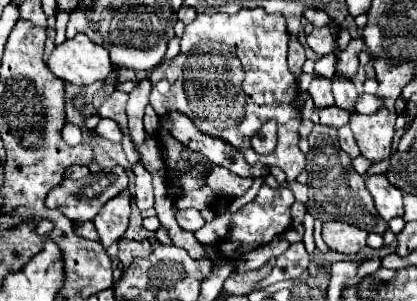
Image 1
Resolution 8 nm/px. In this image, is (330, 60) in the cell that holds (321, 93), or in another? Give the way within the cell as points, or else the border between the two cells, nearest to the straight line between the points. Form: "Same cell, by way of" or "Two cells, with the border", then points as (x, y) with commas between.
Two cells, with the border (314, 73), (332, 79)

